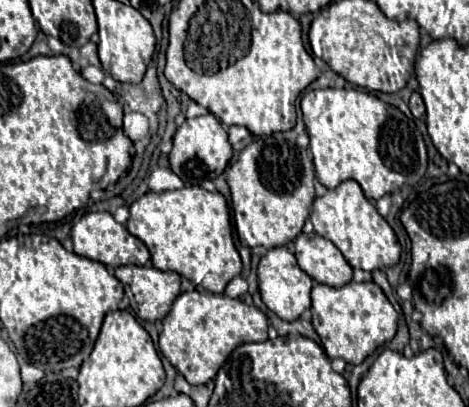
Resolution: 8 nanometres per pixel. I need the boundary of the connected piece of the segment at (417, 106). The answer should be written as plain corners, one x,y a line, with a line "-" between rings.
415,91
413,95
411,95
408,107
413,115
415,115
415,118
421,119
422,117
425,117
426,114
426,108
423,102
423,99
421,99
421,95

